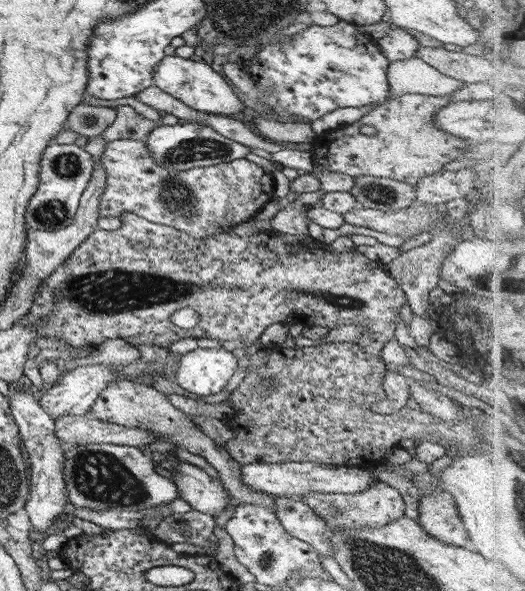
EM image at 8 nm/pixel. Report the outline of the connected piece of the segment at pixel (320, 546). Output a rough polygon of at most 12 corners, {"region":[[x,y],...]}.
{"region":[[273,496],[274,515],[291,535],[331,556],[326,522],[303,501]]}

